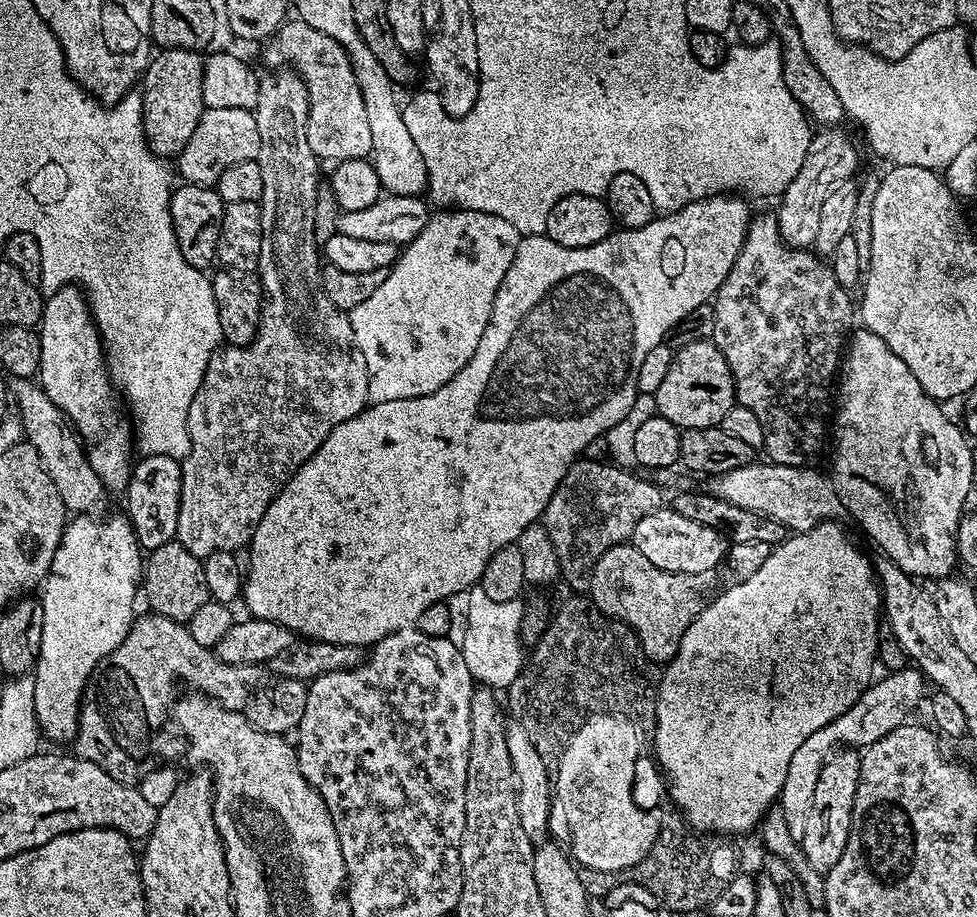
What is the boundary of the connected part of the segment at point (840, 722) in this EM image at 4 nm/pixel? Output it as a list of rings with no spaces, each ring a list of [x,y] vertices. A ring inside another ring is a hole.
[[[909,666],[900,672],[889,672],[884,676],[885,680],[877,679],[869,684],[868,688],[858,698],[858,702],[842,714],[832,724],[822,726],[798,750],[794,750],[790,757],[790,766],[786,766],[786,782],[782,782],[778,807],[782,814],[786,814],[786,826],[790,830],[790,837],[800,841],[802,830],[806,830],[806,814],[810,814],[810,801],[814,798],[814,785],[822,774],[822,766],[828,763],[833,752],[837,751],[836,744],[841,740],[841,745],[851,746],[860,750],[869,744],[878,742],[878,738],[886,738],[890,730],[902,726],[909,719],[908,712],[912,712],[925,699],[924,684],[926,677],[923,672]]]

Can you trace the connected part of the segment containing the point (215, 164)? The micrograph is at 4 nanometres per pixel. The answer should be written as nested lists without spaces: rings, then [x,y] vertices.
[[[205,108],[202,118],[198,118],[198,126],[194,126],[194,134],[190,134],[190,142],[186,142],[178,157],[178,176],[181,181],[190,184],[212,186],[222,170],[238,166],[238,162],[257,159],[259,154],[258,122],[251,111]]]

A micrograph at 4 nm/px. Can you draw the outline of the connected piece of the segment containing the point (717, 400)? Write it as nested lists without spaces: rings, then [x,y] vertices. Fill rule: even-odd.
[[[711,339],[690,342],[673,355],[672,365],[654,395],[656,411],[681,428],[715,428],[736,403],[736,384],[724,355]]]

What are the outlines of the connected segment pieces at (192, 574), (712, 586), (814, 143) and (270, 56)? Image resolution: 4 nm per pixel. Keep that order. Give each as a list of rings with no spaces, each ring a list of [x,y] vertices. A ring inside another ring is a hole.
[[[177,539],[147,553],[142,568],[142,596],[148,599],[152,607],[149,609],[158,616],[188,622],[198,613],[198,608],[210,600],[203,568],[203,559],[190,554],[190,550],[186,550],[186,546],[182,546]]]
[[[630,542],[610,546],[594,566],[590,599],[610,618],[622,621],[634,630],[644,651],[644,657],[653,665],[664,666],[674,658],[688,627],[729,588],[746,582],[770,558],[773,545],[766,542],[738,542],[725,551],[724,559],[710,570],[698,574],[682,574],[662,570],[642,555],[642,550]]]
[[[824,128],[817,131],[807,147],[801,169],[780,194],[780,208],[776,210],[779,234],[789,247],[811,247],[817,238],[819,215],[826,197],[836,184],[852,178],[858,166],[858,152],[853,142],[838,128]]]
[[[292,18],[280,25],[275,36],[267,41],[266,47],[268,49],[264,52],[264,60],[272,64],[268,66],[283,62],[299,72],[306,82],[306,138],[316,157],[321,161],[332,160],[331,162],[365,159],[372,151],[370,122],[366,122],[366,106],[362,102],[360,87],[354,78],[352,63],[342,45],[334,42],[334,38],[322,34],[322,30],[314,30],[314,26],[302,22],[299,18]]]

